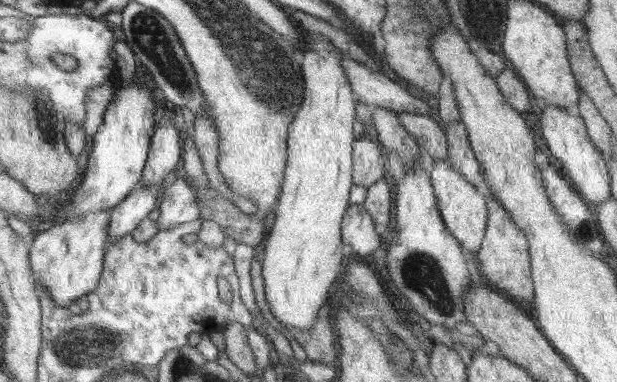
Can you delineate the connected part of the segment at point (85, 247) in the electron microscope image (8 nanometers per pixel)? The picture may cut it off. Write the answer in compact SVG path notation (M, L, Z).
M112 210L86 214L70 218L66 224L46 226L34 236L34 246L30 250L30 266L36 276L36 284L46 286L58 306L70 306L78 298L96 292L102 274L106 272L106 248L110 242L110 222Z

